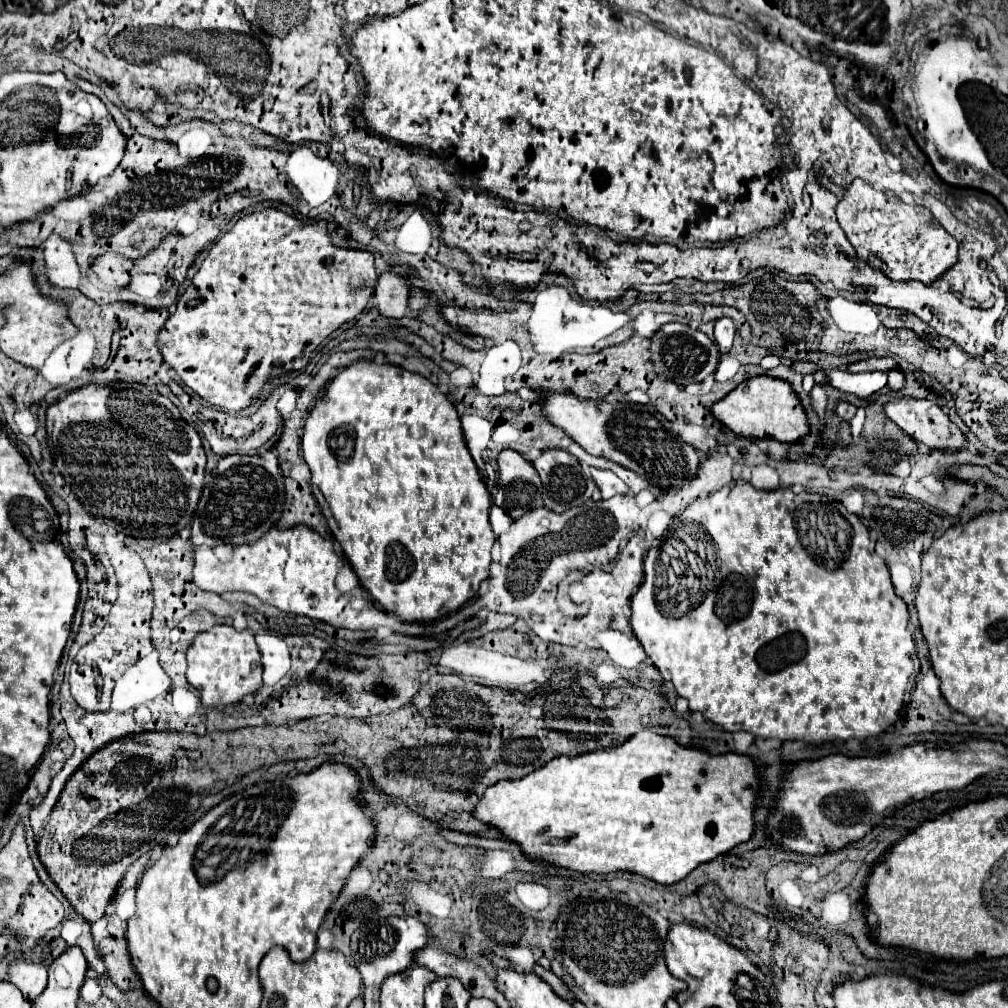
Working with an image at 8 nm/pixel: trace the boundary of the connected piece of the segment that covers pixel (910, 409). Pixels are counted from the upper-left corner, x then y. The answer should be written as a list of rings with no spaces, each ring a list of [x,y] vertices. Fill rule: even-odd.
[[[894,399],[884,407],[886,415],[916,441],[932,449],[962,449],[964,433],[944,415],[944,411],[924,399]]]

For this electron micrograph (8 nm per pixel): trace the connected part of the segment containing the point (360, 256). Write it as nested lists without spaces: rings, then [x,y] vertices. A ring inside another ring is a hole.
[[[268,207],[262,211],[254,211],[248,215],[242,215],[236,225],[224,233],[216,245],[210,249],[208,257],[204,259],[204,263],[200,265],[198,273],[192,277],[192,287],[188,287],[184,291],[184,295],[178,299],[176,311],[168,317],[168,321],[162,327],[160,333],[160,351],[166,363],[170,363],[176,373],[180,375],[180,379],[200,397],[204,397],[206,401],[210,401],[216,407],[222,407],[226,411],[240,411],[244,407],[248,407],[258,395],[260,395],[260,387],[268,377],[280,375],[286,371],[286,367],[280,365],[288,365],[288,371],[296,371],[296,369],[304,369],[310,353],[334,331],[338,329],[342,323],[356,319],[358,313],[366,307],[370,295],[374,293],[374,285],[376,285],[376,269],[374,269],[374,253],[366,251],[366,249],[350,249],[350,247],[338,247],[332,243],[332,235],[328,233],[328,223],[326,221],[304,221],[298,219],[294,215],[288,215],[280,209]]]

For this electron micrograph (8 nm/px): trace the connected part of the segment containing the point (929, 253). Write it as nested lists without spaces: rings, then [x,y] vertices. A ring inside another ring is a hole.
[[[854,179],[850,183],[842,201],[836,207],[836,217],[840,227],[846,231],[846,237],[854,245],[858,257],[894,281],[916,279],[922,283],[932,283],[958,261],[958,241],[940,223],[934,223],[934,215],[930,209],[922,205],[906,205],[898,197],[890,197],[882,191],[876,191],[870,183],[862,179]]]

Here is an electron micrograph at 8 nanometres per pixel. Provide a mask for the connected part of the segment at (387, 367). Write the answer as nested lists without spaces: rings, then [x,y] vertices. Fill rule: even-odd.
[[[358,359],[328,381],[326,389],[316,397],[316,405],[308,411],[304,435],[302,435],[302,457],[310,467],[312,493],[322,507],[324,517],[328,519],[328,527],[336,541],[340,543],[346,559],[356,571],[364,589],[380,603],[380,607],[388,613],[394,613],[402,621],[436,621],[444,615],[460,609],[468,599],[472,599],[480,587],[480,583],[488,577],[490,569],[490,551],[494,545],[494,533],[488,523],[490,509],[490,493],[480,477],[480,471],[466,447],[460,417],[456,407],[448,401],[448,397],[426,377],[418,373],[410,373],[404,367],[396,367],[392,363],[376,365],[370,359]]]

